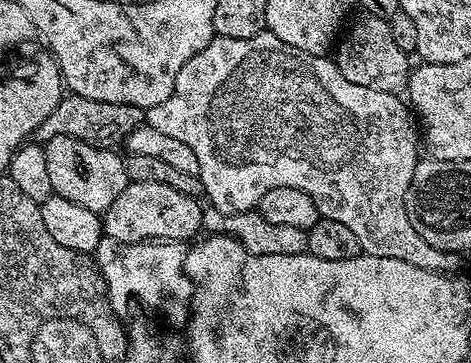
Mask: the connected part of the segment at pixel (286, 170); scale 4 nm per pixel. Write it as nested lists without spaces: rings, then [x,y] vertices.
[[[261,32],[249,38],[213,37],[210,45],[202,48],[190,60],[186,60],[182,72],[178,72],[176,77],[172,95],[166,100],[162,100],[162,104],[152,106],[146,111],[147,125],[158,128],[158,132],[166,132],[166,136],[174,136],[174,140],[182,140],[186,144],[190,144],[194,156],[198,156],[199,175],[204,185],[207,201],[218,207],[223,214],[234,214],[237,210],[253,209],[262,200],[262,196],[266,196],[266,192],[270,188],[278,188],[279,186],[282,188],[302,188],[302,192],[306,192],[314,200],[320,217],[338,220],[338,224],[346,224],[346,228],[350,228],[350,232],[354,232],[354,236],[358,236],[358,244],[363,253],[393,258],[394,260],[406,260],[406,264],[414,264],[418,268],[426,268],[427,270],[447,271],[449,269],[447,267],[449,255],[443,250],[426,244],[426,240],[422,240],[422,236],[408,219],[408,213],[404,207],[406,192],[410,188],[410,180],[414,176],[414,168],[418,161],[418,155],[416,155],[418,142],[322,142],[320,138],[314,138],[316,136],[316,134],[312,134],[312,130],[316,130],[316,114],[314,112],[318,110],[318,116],[320,116],[320,106],[324,106],[322,110],[328,110],[324,90],[318,90],[318,88],[326,88],[326,86],[320,80],[316,68],[312,74],[306,76],[304,62],[312,62],[310,52],[293,50],[292,46],[278,40],[278,36],[267,32]]]

